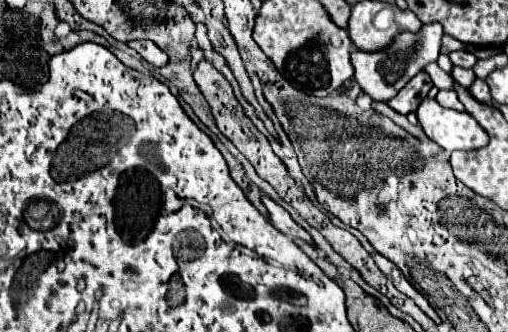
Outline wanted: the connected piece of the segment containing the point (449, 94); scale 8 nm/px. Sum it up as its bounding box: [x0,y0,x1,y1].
[436,91,464,111]

